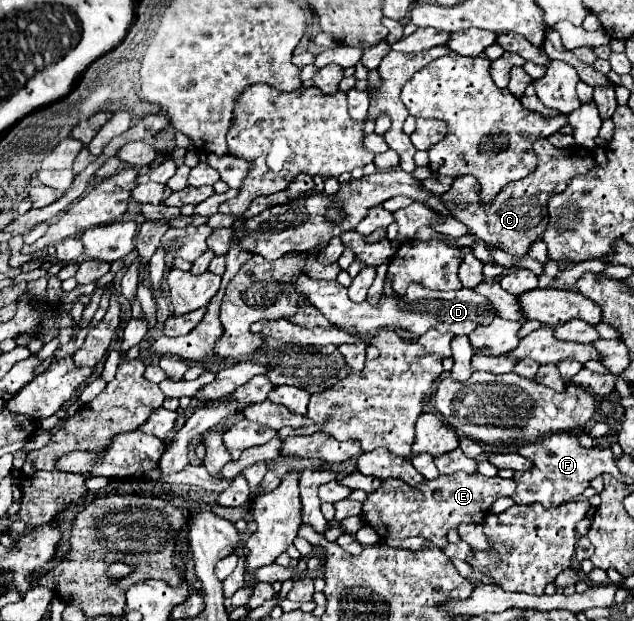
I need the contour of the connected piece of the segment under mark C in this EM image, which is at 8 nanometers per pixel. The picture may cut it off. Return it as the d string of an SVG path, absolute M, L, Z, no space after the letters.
M538 139L534 143L534 153L538 155L538 169L530 173L530 177L522 181L508 183L502 193L494 199L490 207L482 207L478 203L478 181L470 175L454 179L450 191L442 195L442 203L448 207L454 219L464 223L480 241L492 247L500 247L502 251L510 255L524 255L528 253L530 245L538 239L542 239L546 225L548 225L548 199L560 191L566 189L568 181L574 175L588 173L596 161L594 155L587 149L579 146L564 151L568 159L558 159L558 149L552 147L546 139Z

